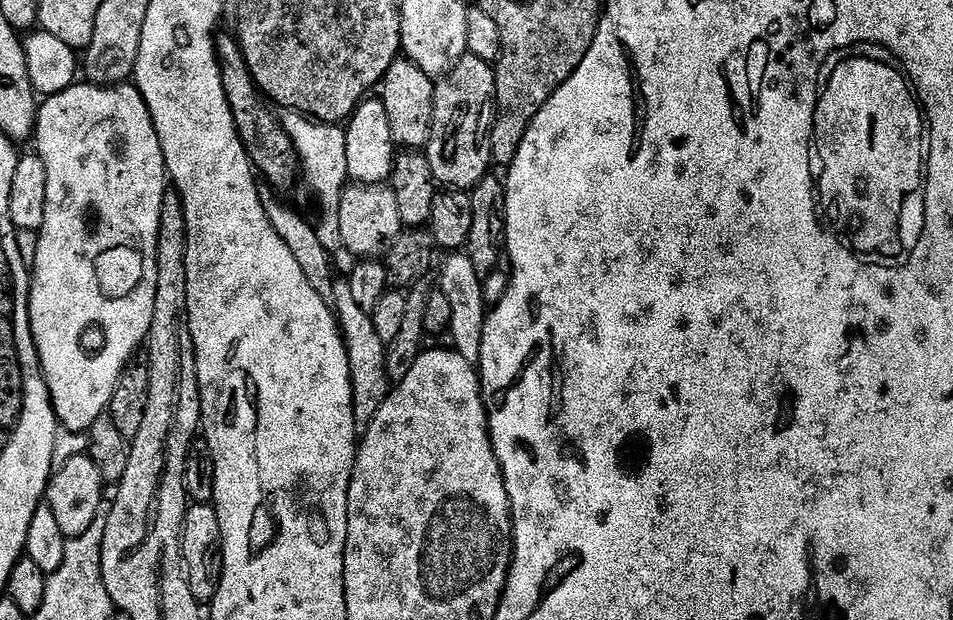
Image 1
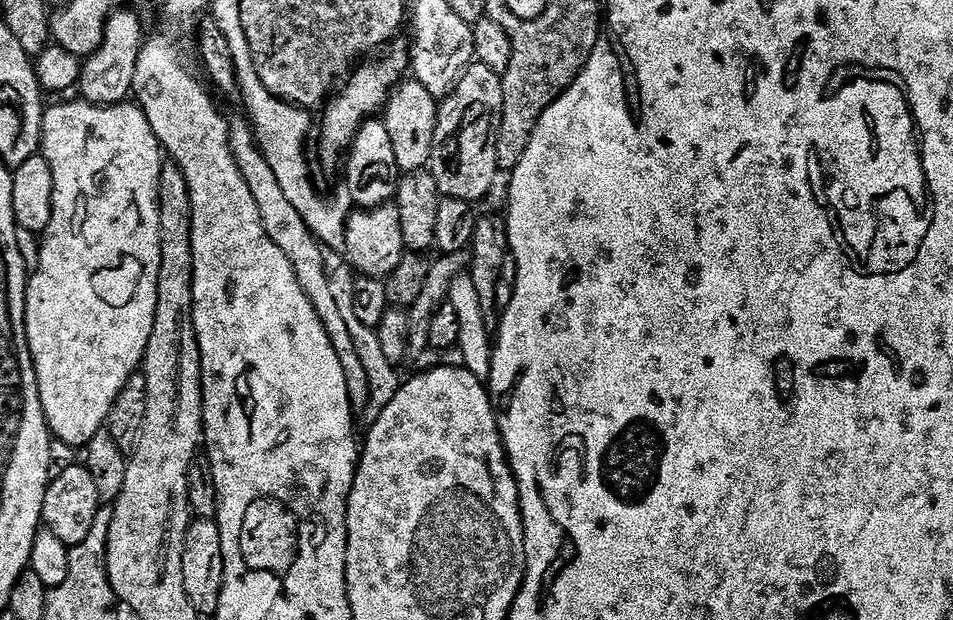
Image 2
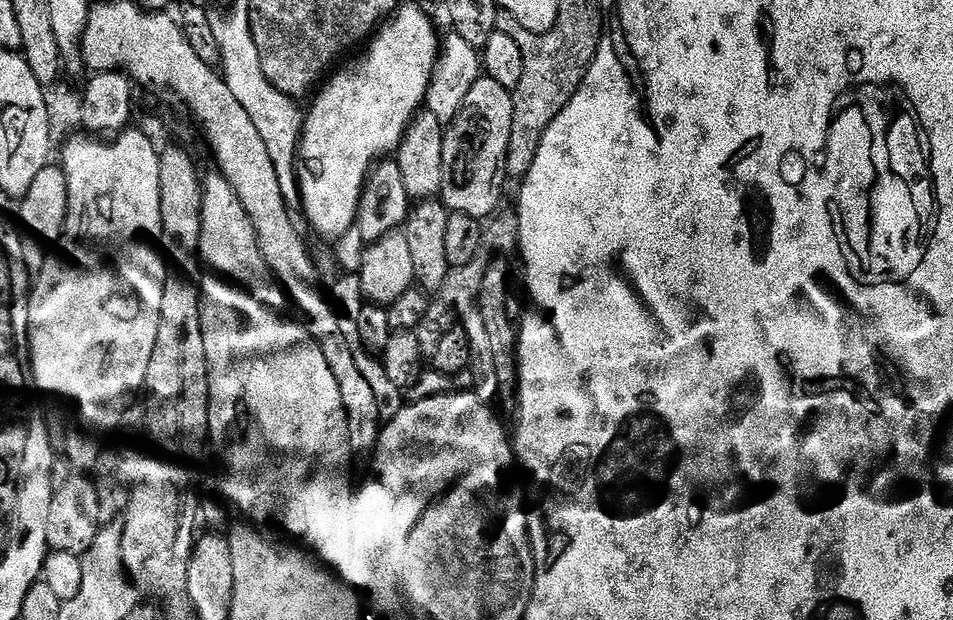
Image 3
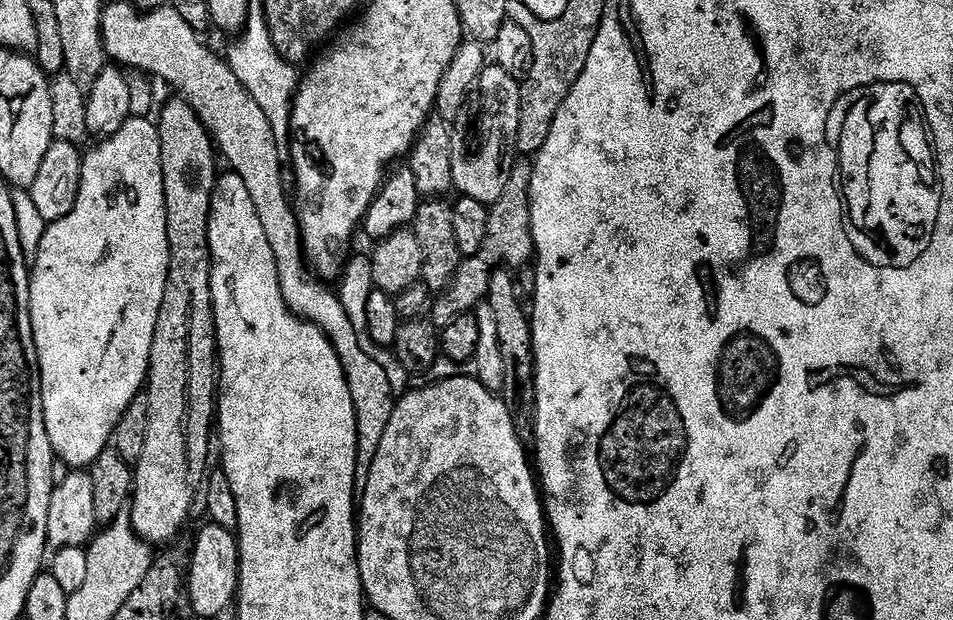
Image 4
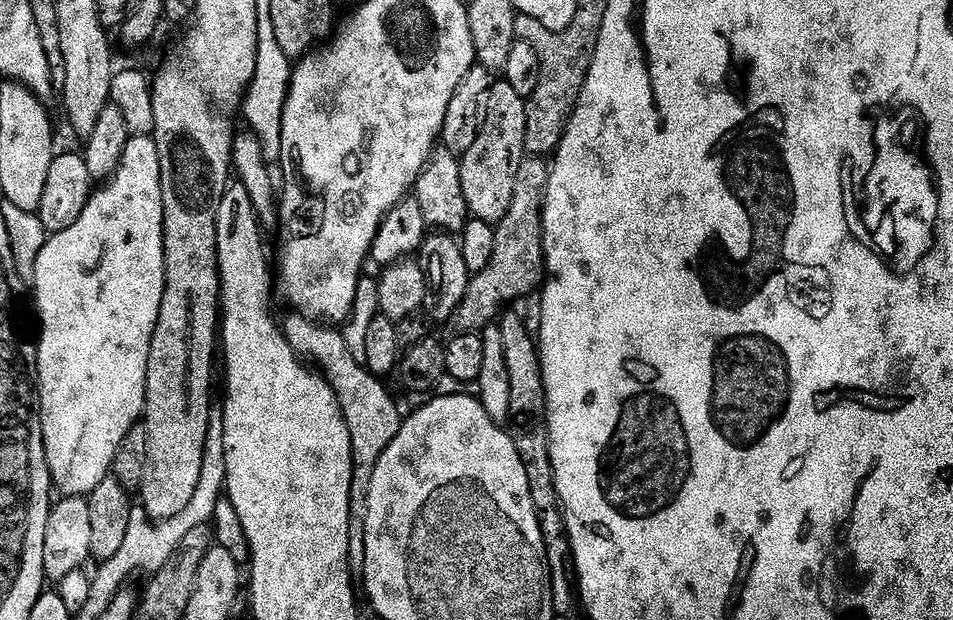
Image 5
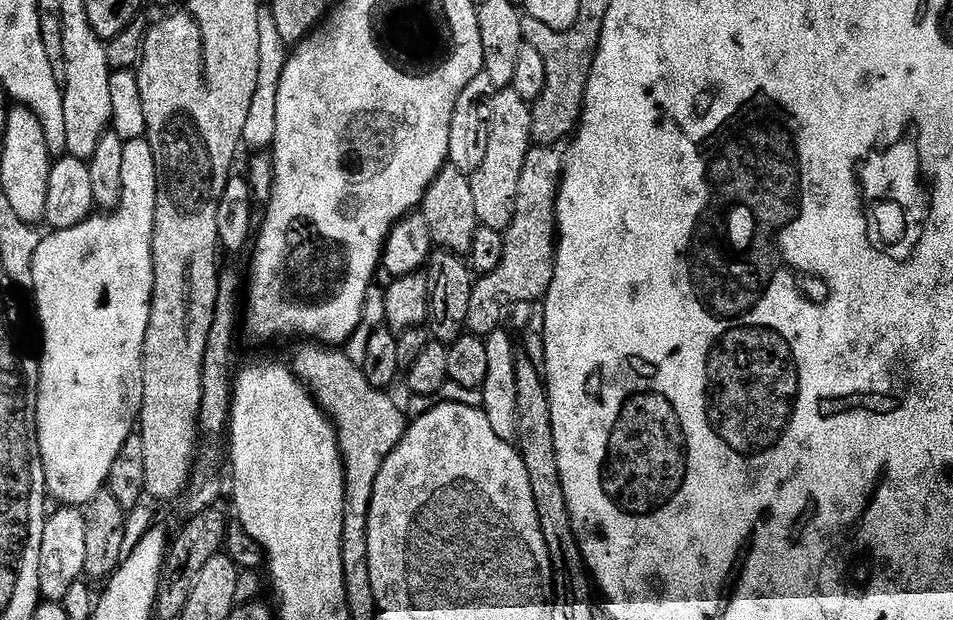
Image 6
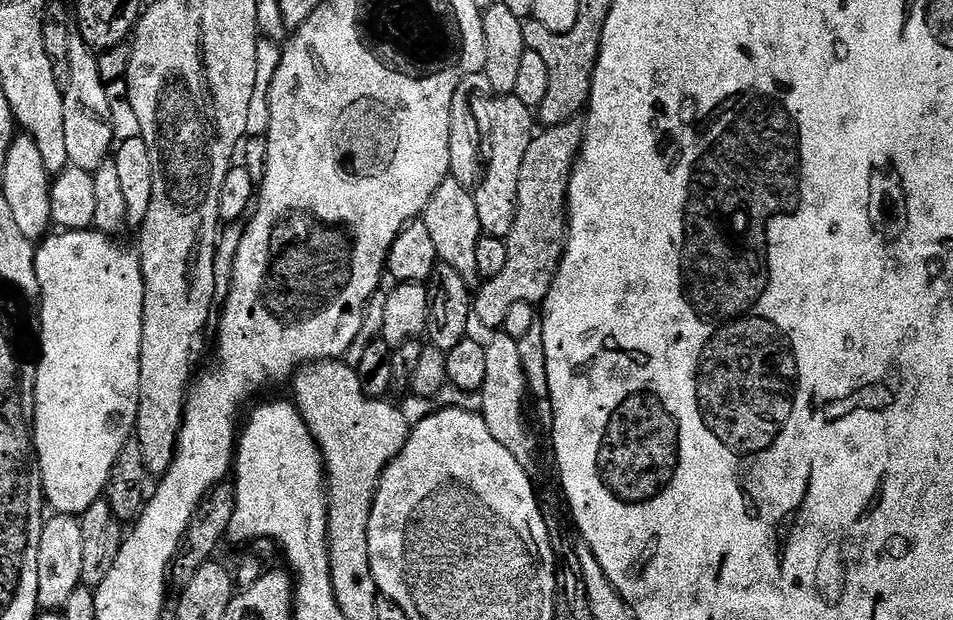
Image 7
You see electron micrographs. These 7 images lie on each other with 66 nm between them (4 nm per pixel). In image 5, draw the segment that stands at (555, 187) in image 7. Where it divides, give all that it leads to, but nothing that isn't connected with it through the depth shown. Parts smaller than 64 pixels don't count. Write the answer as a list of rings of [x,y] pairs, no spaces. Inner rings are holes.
[[[529,155],[518,166],[518,178],[514,178],[514,198],[510,198],[510,210],[506,210],[500,223],[495,225],[496,237],[492,256],[488,263],[469,279],[468,289],[458,305],[459,315],[464,315],[468,320],[488,320],[501,311],[500,306],[504,302],[506,304],[520,296],[535,293],[541,287],[546,276],[543,211],[548,170],[549,165],[541,157],[534,155]]]

